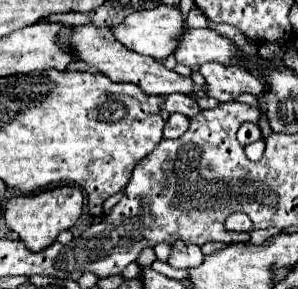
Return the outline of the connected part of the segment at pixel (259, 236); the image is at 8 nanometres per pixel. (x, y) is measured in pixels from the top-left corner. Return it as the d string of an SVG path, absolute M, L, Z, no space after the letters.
M264 229L264 231L252 231L250 233L250 243L252 245L262 245L266 239L270 239L270 237L274 237L274 235L280 235L282 233L281 229Z

